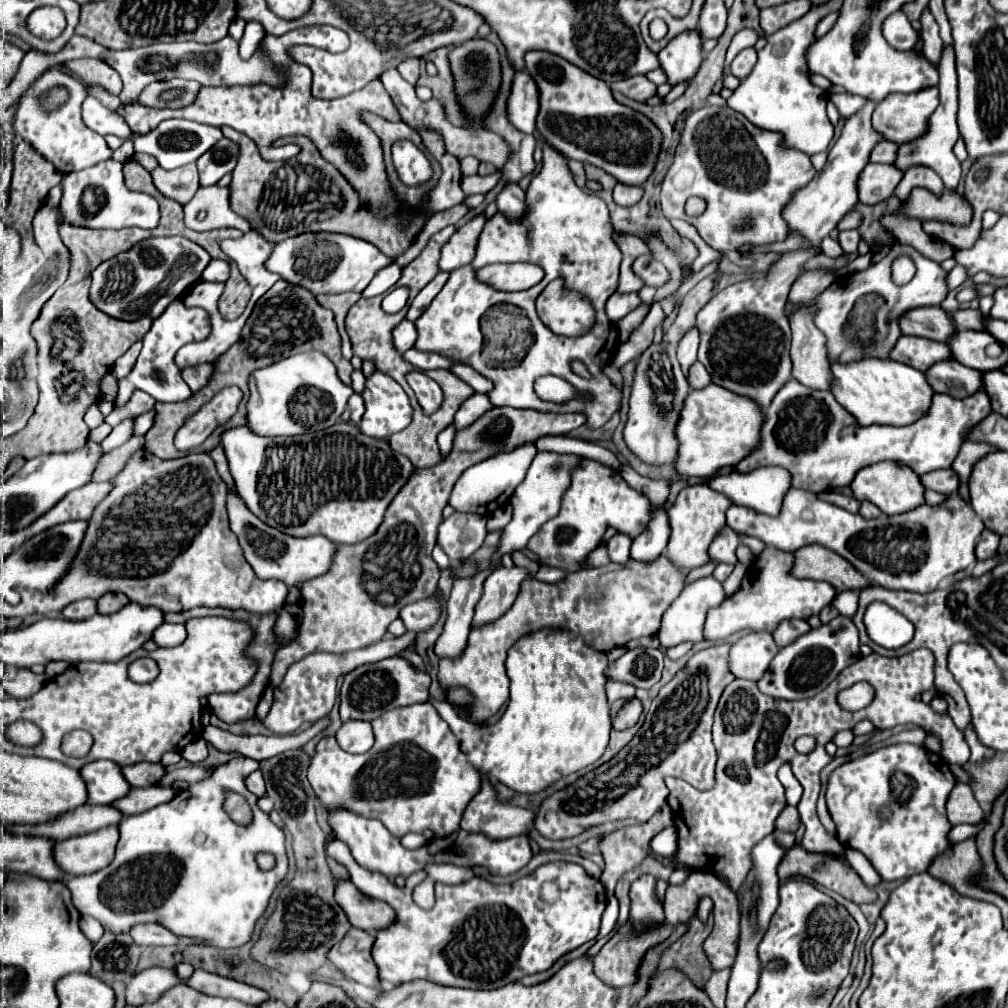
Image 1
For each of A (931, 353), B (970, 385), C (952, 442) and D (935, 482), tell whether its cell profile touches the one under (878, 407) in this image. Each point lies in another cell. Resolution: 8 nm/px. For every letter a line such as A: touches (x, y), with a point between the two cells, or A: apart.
A: touches (907, 365)
B: touches (929, 382)
C: touches (879, 423)
D: apart

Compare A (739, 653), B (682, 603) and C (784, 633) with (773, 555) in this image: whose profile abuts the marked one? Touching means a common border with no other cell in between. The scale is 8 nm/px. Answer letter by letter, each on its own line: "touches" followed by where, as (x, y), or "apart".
A: touches (762, 630)
B: touches (705, 617)
C: touches (788, 620)

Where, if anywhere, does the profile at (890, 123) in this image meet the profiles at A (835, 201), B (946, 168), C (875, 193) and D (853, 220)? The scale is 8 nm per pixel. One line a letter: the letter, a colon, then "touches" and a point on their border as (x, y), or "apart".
A: touches (871, 123)
B: touches (929, 120)
C: apart
D: apart

